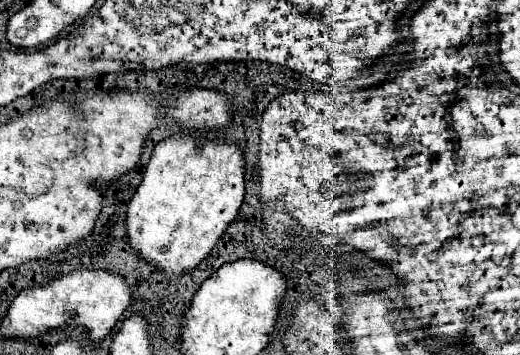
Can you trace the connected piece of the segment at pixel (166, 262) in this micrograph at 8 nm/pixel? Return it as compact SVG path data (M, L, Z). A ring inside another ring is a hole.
M174 133L156 143L150 163L146 165L144 179L128 203L128 241L146 261L158 265L168 275L180 275L194 269L220 241L222 233L234 221L244 201L244 175L246 161L242 149L234 141L206 141L200 143L194 135Z

